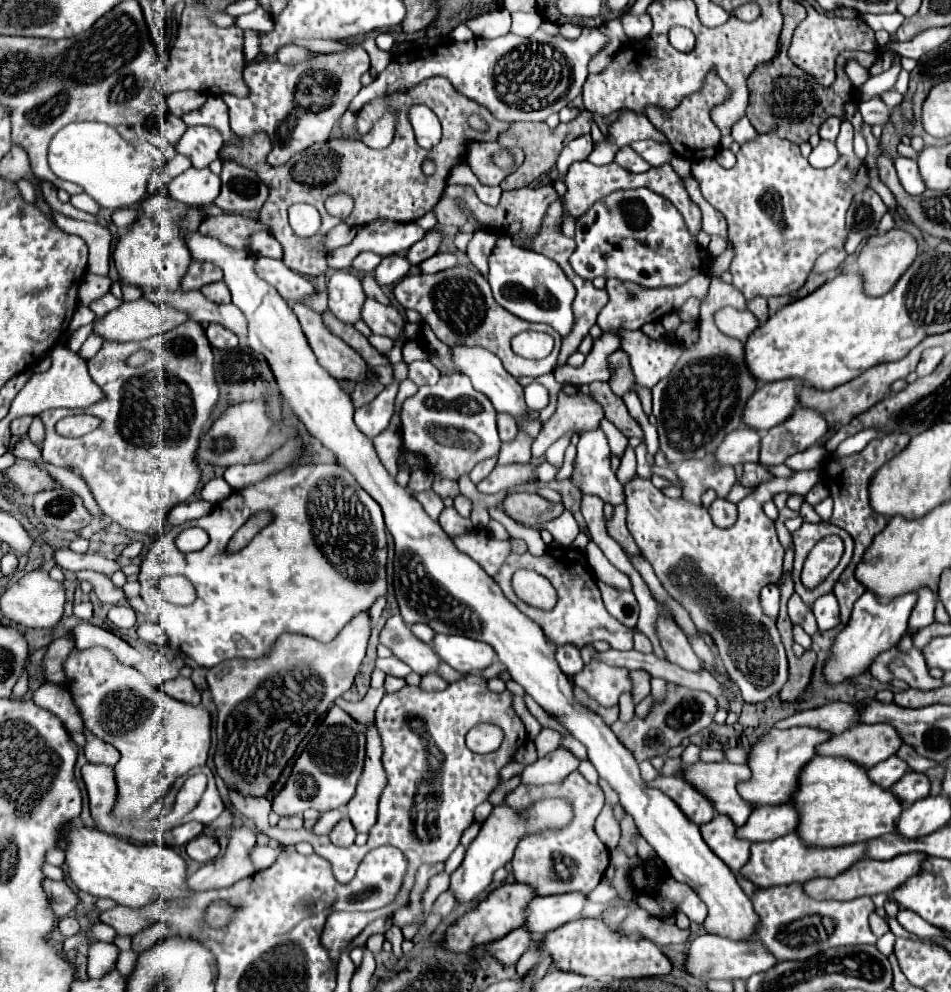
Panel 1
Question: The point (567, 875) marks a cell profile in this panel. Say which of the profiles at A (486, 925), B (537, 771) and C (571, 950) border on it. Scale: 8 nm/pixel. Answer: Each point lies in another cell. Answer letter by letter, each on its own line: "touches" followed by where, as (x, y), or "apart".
A: touches (529, 885)
B: touches (562, 779)
C: apart

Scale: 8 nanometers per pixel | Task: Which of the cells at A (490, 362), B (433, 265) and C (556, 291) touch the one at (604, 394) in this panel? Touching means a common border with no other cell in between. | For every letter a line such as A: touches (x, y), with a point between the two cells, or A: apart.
A: apart
B: apart
C: apart

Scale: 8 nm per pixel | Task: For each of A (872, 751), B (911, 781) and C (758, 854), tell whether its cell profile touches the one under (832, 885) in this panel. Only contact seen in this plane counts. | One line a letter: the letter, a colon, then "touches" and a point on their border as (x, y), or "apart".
A: apart
B: apart
C: touches (837, 874)

